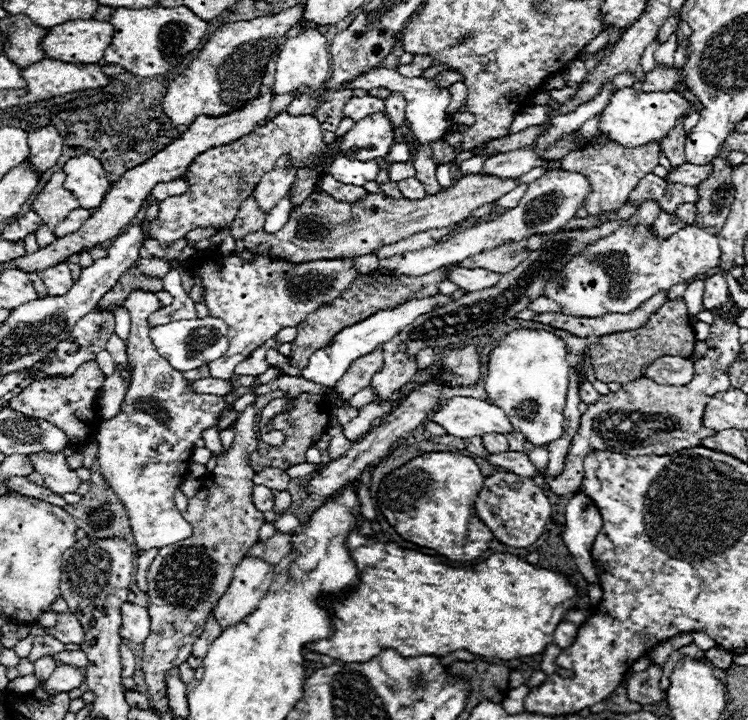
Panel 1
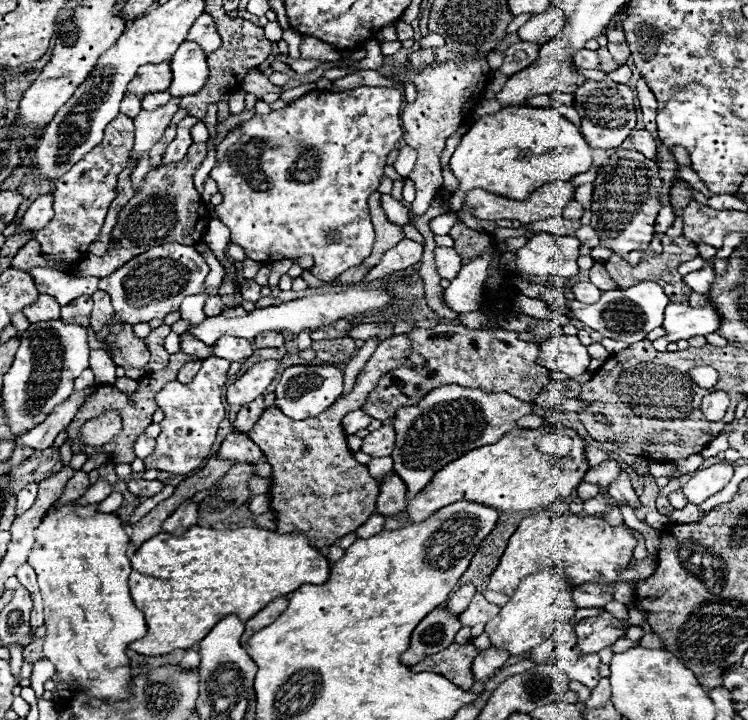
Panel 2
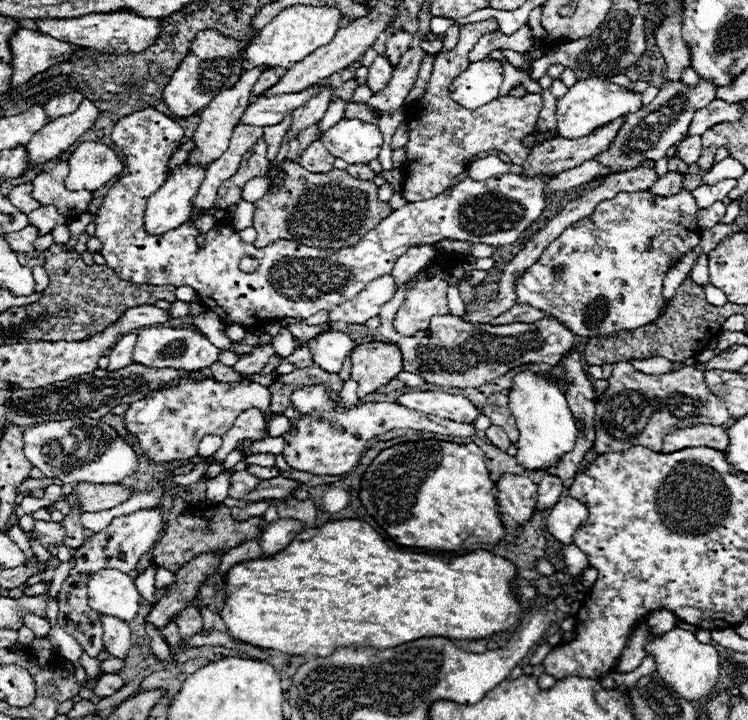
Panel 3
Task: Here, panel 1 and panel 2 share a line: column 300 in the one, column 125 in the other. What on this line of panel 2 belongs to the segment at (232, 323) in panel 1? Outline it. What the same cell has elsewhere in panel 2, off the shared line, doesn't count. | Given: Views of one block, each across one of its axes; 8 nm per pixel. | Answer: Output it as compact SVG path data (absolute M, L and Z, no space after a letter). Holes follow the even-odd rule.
M168 242L150 248L140 256L134 256L116 272L104 276L98 288L110 294L116 312L114 320L138 324L138 322L150 322L152 318L166 318L168 314L180 310L180 304L186 296L204 292L204 280L208 272L210 272L208 264L194 246Z

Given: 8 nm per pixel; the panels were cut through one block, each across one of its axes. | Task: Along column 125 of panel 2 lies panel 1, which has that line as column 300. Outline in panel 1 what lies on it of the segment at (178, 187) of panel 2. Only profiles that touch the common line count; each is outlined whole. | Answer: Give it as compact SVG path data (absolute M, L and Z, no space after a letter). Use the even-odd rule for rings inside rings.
M470 174L460 182L452 184L448 190L440 190L434 196L424 196L422 200L394 200L384 194L368 194L360 204L338 202L326 192L310 194L304 204L300 204L288 218L286 226L276 234L266 234L264 230L254 232L244 238L244 246L254 252L270 252L270 256L278 256L282 260L290 260L290 264L304 264L312 260L334 260L342 256L364 256L380 246L394 244L412 234L446 228L454 222L464 220L472 210L508 194L518 182L516 180L498 180L492 176Z

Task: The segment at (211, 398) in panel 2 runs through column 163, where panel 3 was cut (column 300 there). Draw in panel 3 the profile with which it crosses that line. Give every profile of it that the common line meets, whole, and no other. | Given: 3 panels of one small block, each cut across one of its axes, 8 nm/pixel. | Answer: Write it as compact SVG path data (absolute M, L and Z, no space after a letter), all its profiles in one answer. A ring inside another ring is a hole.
M304 386L304 388L296 390L292 394L292 406L296 410L300 410L302 414L306 414L308 418L292 420L296 430L284 434L284 438L290 442L290 446L282 452L282 456L286 458L288 466L292 466L296 470L312 472L316 476L318 474L336 476L336 474L350 472L358 464L368 440L372 440L392 428L410 428L410 430L434 432L434 434L454 436L454 438L466 438L466 436L474 438L476 436L476 430L472 424L426 416L426 414L414 412L410 408L404 408L400 404L366 402L366 404L356 406L354 410L336 410L338 402L328 400L324 386ZM320 418L324 418L324 420L320 422Z

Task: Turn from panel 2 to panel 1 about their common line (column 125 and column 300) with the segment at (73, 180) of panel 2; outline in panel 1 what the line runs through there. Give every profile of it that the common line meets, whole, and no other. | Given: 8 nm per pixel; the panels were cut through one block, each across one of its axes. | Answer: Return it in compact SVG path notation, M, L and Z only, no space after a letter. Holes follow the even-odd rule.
M280 112L274 120L270 120L270 124L262 124L262 128L256 128L254 132L234 140L234 144L224 144L222 148L210 148L202 152L202 156L198 156L198 160L194 160L194 164L190 164L186 170L190 192L160 204L158 218L150 226L150 238L158 240L162 246L170 246L194 228L230 228L242 202L254 192L262 174L274 168L278 156L282 154L290 156L290 164L294 164L294 168L304 168L306 164L314 166L318 158L324 158L328 164L314 182L314 190L322 192L320 178L330 170L334 156L326 154L326 142L322 140L318 120L314 116L290 116L288 112Z

